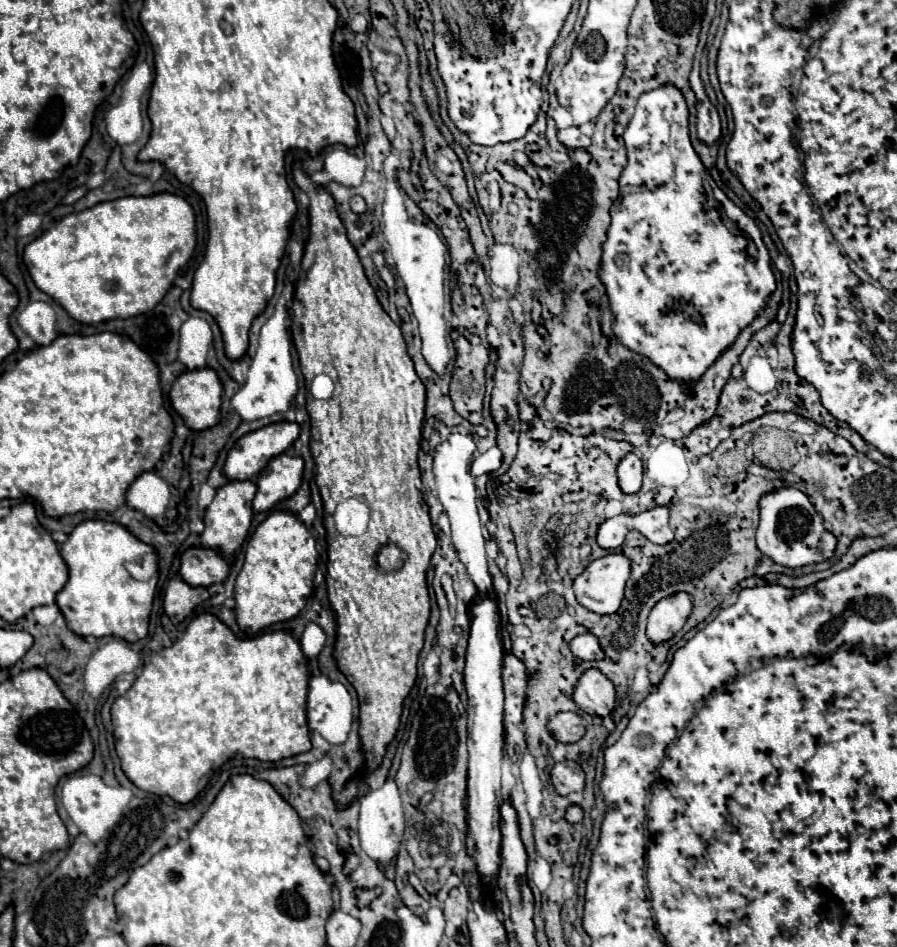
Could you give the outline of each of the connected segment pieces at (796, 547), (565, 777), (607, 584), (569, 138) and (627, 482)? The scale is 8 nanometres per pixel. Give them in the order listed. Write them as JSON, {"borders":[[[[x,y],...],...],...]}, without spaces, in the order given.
{"borders":[[[[782,486],[772,492],[766,492],[760,502],[760,524],[756,530],[758,550],[770,556],[776,564],[798,568],[804,564],[822,562],[832,556],[836,538],[822,526],[820,514],[814,510],[808,496],[792,486]]],[[[564,760],[554,764],[550,776],[552,776],[552,784],[556,792],[562,796],[584,790],[584,772],[574,760]]],[[[608,554],[590,562],[574,580],[578,602],[598,614],[612,614],[620,608],[632,560],[624,554]]],[[[576,126],[560,130],[560,132],[558,132],[558,140],[560,140],[564,146],[568,146],[568,148],[586,148],[586,146],[590,146],[590,142],[592,142],[592,140],[590,140],[588,136],[584,136]]],[[[626,454],[618,464],[618,484],[622,492],[638,492],[642,486],[642,460],[638,454]]]]}

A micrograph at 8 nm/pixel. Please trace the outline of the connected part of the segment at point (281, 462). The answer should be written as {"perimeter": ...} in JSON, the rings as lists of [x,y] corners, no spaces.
{"perimeter":[[[280,454],[272,458],[256,480],[258,492],[252,502],[252,510],[264,512],[274,508],[276,502],[290,498],[302,482],[302,468],[304,462],[300,456]]]}

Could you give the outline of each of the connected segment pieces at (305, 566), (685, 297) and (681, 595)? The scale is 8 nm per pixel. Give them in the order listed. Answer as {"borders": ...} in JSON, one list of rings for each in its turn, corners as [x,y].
{"borders":[[[[274,510],[248,540],[244,568],[236,578],[234,614],[238,626],[246,634],[256,634],[262,628],[298,616],[312,592],[316,560],[316,542],[304,522],[292,512]]],[[[664,86],[664,88],[656,88],[652,92],[646,92],[638,98],[636,104],[636,112],[624,132],[624,142],[626,142],[626,150],[628,150],[628,164],[622,170],[620,176],[620,196],[616,198],[616,202],[610,208],[610,216],[612,216],[612,224],[608,228],[608,240],[602,246],[602,272],[600,278],[606,286],[606,294],[610,298],[610,310],[614,316],[614,334],[618,338],[620,344],[624,344],[626,348],[640,352],[642,356],[648,356],[656,366],[664,368],[664,372],[676,380],[698,380],[708,366],[712,366],[716,362],[716,358],[736,340],[736,336],[740,334],[742,328],[746,328],[760,312],[760,308],[764,308],[766,298],[770,292],[774,292],[776,288],[776,280],[770,268],[770,256],[766,248],[758,248],[756,242],[748,236],[748,234],[760,234],[760,228],[756,226],[756,222],[746,216],[710,178],[710,172],[706,170],[706,166],[702,164],[702,160],[698,158],[696,150],[692,148],[690,136],[688,136],[688,108],[684,102],[684,96],[680,90],[672,88],[672,86]]],[[[676,592],[660,600],[648,616],[648,638],[652,642],[664,642],[672,638],[692,614],[692,596],[688,592]]]]}

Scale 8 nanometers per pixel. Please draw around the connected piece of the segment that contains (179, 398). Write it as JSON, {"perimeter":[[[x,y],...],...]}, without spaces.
{"perimeter":[[[212,368],[188,370],[176,378],[170,402],[192,430],[206,430],[220,422],[222,384]]]}

